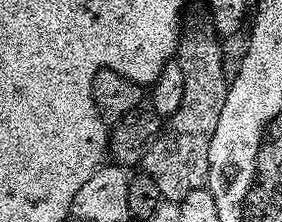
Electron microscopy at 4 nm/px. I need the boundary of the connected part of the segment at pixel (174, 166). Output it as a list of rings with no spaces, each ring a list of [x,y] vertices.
[[[207,19],[192,20],[183,25],[180,41],[176,47],[175,62],[181,67],[183,85],[182,102],[172,116],[167,117],[162,131],[146,150],[142,161],[143,175],[154,178],[158,182],[161,197],[166,200],[180,201],[190,194],[190,190],[198,190],[208,183],[208,163],[210,162],[210,138],[214,138],[214,130],[218,130],[218,118],[222,115],[222,106],[226,106],[226,94],[230,83],[229,73],[224,73],[224,52],[215,27]]]

